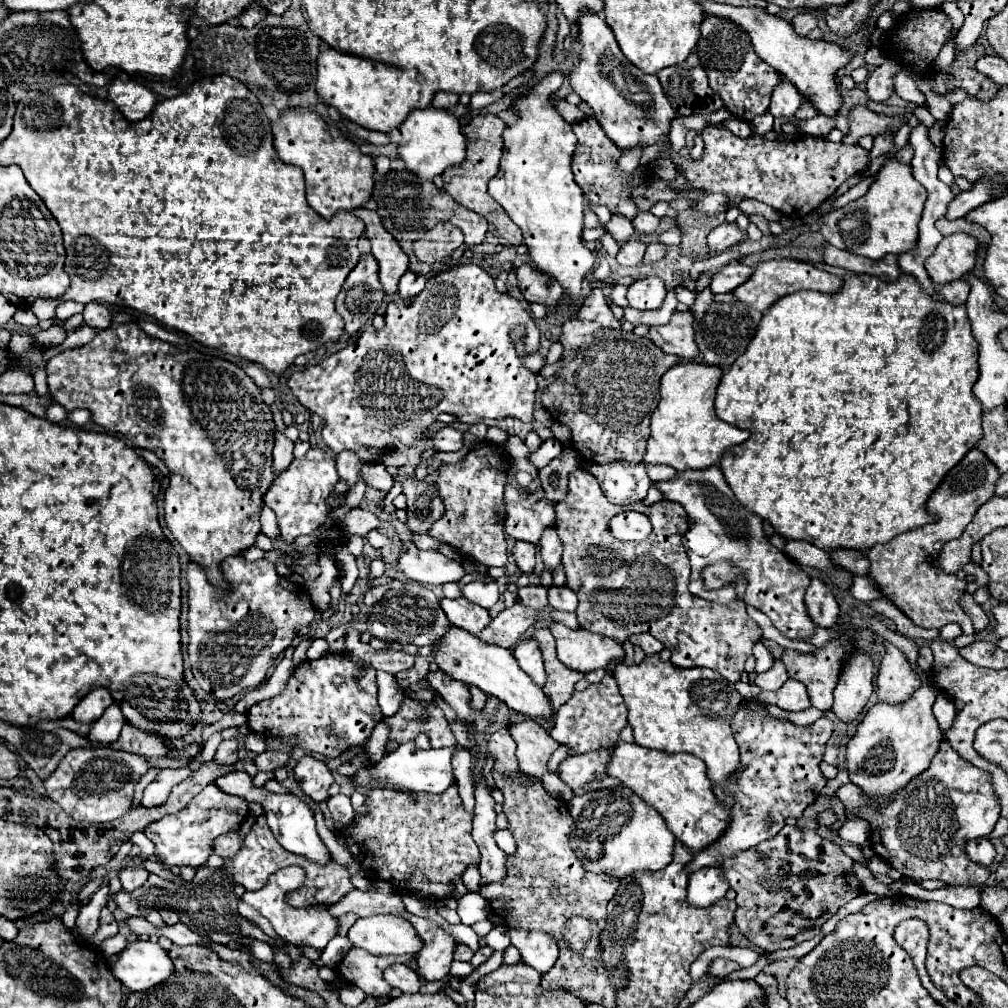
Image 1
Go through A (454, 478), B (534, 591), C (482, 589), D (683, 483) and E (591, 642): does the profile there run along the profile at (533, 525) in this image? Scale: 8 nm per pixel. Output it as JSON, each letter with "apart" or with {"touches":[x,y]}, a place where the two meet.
{"A":{"touches":[503,489]},"B":"apart","C":"apart","D":"apart","E":"apart"}

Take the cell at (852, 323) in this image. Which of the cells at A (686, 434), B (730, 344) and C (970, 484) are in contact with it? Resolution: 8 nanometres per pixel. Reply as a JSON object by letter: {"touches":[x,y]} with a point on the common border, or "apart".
{"A":{"touches":[726,421]},"B":{"touches":[747,344]},"C":{"touches":[926,506]}}

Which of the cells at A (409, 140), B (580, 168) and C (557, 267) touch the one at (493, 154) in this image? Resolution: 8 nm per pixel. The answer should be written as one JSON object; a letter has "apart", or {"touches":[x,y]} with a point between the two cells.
{"A":{"touches":[464,152]},"B":"apart","C":{"touches":[496,199]}}

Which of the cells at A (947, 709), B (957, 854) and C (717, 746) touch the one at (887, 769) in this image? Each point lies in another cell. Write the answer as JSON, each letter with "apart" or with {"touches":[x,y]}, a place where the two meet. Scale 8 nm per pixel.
{"A":{"touches":[935,716]},"B":{"touches":[900,787]},"C":"apart"}

